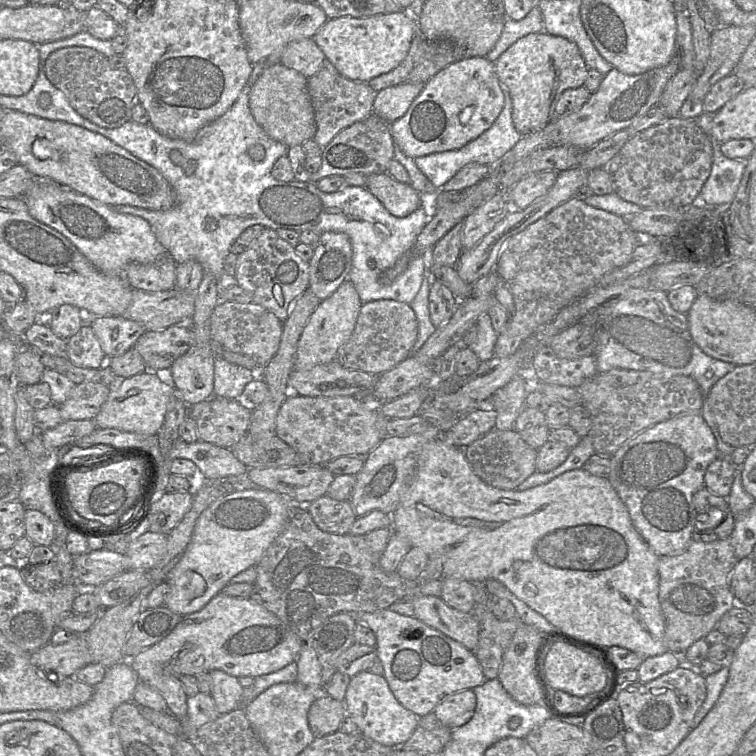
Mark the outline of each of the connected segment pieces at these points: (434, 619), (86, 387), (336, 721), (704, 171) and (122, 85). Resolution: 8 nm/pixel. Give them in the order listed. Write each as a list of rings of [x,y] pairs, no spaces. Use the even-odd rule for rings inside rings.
[[[416,594],[409,599],[414,607],[414,617],[427,626],[442,632],[447,637],[461,643],[473,651],[479,640],[479,624],[471,613],[464,613],[447,605],[442,598]]]
[[[83,382],[76,384],[70,391],[66,401],[57,405],[64,421],[94,419],[111,391],[110,386]]]
[[[319,694],[308,712],[308,724],[315,737],[337,732],[346,715],[344,701],[337,701],[327,694]]]
[[[676,116],[668,117],[660,124],[636,133],[610,160],[607,171],[612,176],[614,193],[625,201],[645,209],[679,208],[697,201],[699,193],[710,175],[712,158],[711,140],[696,124],[696,120]]]
[[[81,46],[58,49],[46,59],[45,75],[56,88],[64,93],[74,110],[94,124],[113,129],[131,120],[132,108],[137,103],[135,84],[125,68],[112,68],[109,59],[96,50]]]

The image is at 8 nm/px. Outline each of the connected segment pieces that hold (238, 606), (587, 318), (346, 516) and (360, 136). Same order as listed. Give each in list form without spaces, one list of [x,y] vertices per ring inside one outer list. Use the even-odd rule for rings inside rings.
[[[218,593],[202,609],[182,616],[179,623],[161,641],[133,656],[130,666],[140,681],[156,689],[165,699],[169,712],[182,721],[187,715],[187,695],[182,677],[201,672],[222,670],[238,677],[257,677],[276,672],[296,661],[303,647],[301,639],[275,614],[251,598],[237,598]]]
[[[652,289],[631,292],[620,300],[609,302],[590,311],[578,321],[594,329],[596,341],[594,355],[598,373],[618,368],[648,371],[665,377],[676,375],[692,377],[700,387],[703,397],[701,414],[713,432],[719,454],[730,456],[731,461],[737,467],[741,467],[752,447],[734,448],[722,440],[708,402],[712,386],[734,370],[736,365],[710,357],[699,348],[689,332],[688,316],[672,307],[668,292]]]
[[[323,495],[307,506],[317,527],[328,533],[345,535],[357,519],[349,500],[337,501]]]
[[[374,113],[369,117],[355,122],[340,131],[322,152],[322,165],[316,173],[306,170],[306,153],[302,145],[288,148],[287,156],[290,160],[294,178],[298,181],[312,181],[316,183],[321,178],[330,175],[345,177],[351,173],[370,175],[387,172],[390,161],[394,158],[394,140],[390,130],[390,123],[382,120]]]

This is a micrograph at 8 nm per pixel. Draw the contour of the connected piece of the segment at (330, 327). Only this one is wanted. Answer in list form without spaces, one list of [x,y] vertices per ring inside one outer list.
[[[344,281],[331,295],[322,300],[309,317],[298,341],[294,370],[309,370],[336,360],[340,348],[351,336],[362,302],[351,281]]]

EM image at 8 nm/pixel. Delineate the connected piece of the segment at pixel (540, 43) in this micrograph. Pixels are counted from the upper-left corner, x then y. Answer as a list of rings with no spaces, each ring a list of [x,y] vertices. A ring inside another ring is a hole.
[[[545,31],[531,33],[513,43],[494,62],[496,75],[501,87],[506,87],[512,99],[512,120],[516,130],[525,135],[544,128],[556,118],[556,104],[561,94],[571,88],[584,86],[588,68],[584,59],[573,42]]]

